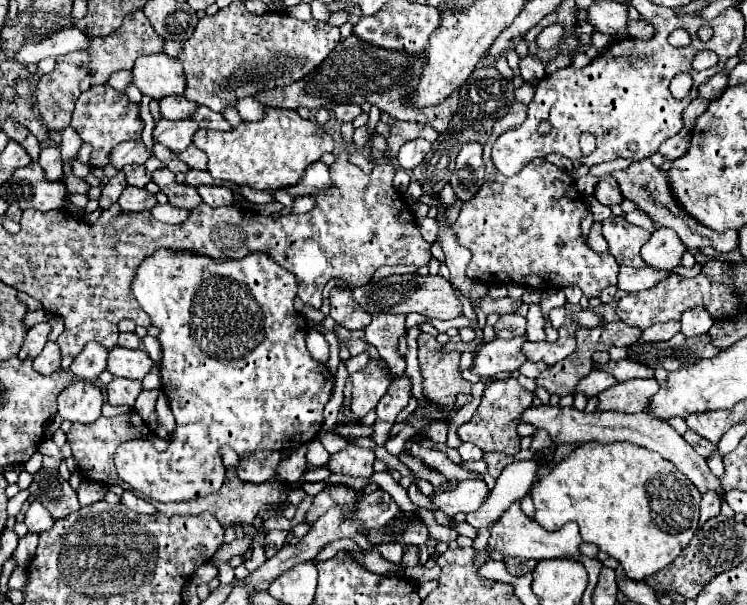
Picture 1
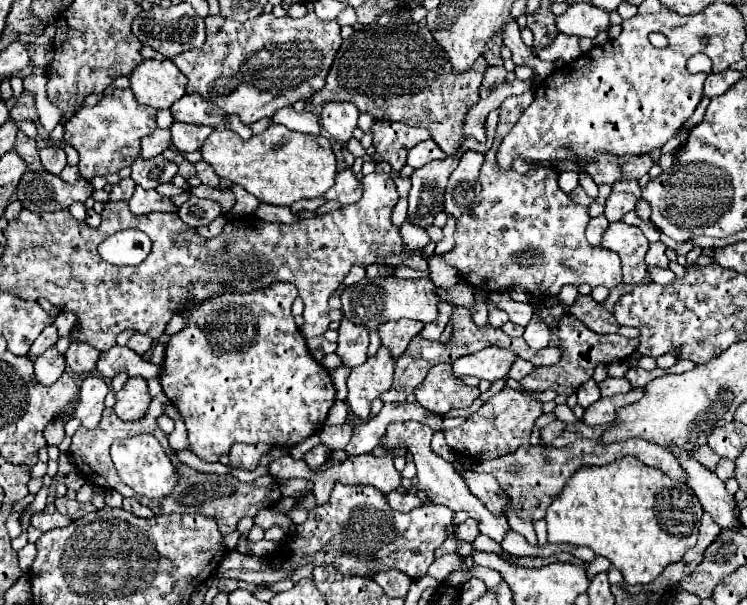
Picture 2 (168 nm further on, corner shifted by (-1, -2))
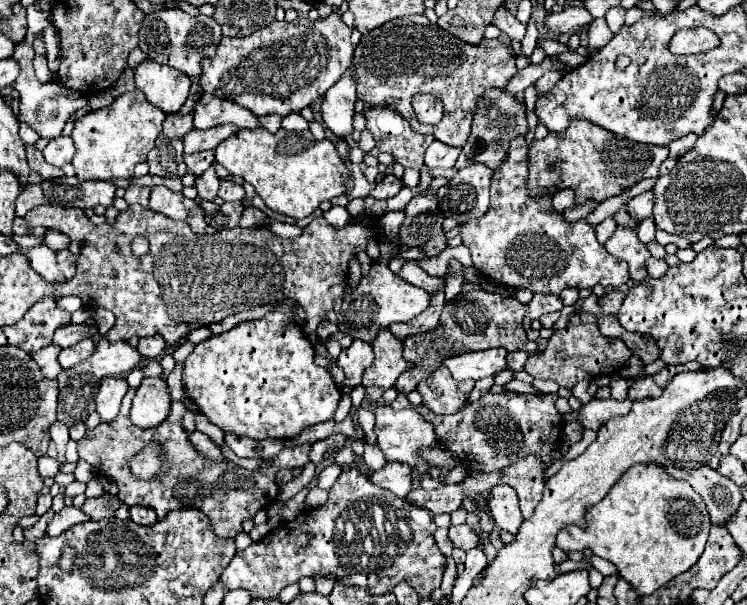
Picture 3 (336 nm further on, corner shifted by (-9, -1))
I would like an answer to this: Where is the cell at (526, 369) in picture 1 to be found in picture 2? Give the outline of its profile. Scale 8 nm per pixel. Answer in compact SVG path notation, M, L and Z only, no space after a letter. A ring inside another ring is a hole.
M516 358L516 364L510 368L508 376L514 378L514 380L522 380L528 372L532 372L532 364L528 364L528 360L522 360L522 358Z

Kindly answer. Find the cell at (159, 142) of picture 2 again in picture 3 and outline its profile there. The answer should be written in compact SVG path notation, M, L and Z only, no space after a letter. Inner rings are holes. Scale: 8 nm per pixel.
M192 113L186 117L180 115L166 115L164 121L164 137L168 139L182 139L192 129Z

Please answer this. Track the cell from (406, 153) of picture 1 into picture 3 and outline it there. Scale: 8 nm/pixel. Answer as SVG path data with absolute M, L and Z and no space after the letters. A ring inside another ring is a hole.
M434 141L426 149L426 165L428 167L440 167L440 169L452 169L458 155L460 155L460 149L444 145L440 141Z

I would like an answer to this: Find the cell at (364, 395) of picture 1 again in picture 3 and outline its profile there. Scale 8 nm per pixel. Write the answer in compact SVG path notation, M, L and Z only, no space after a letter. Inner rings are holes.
M388 329L378 333L378 337L372 341L372 349L376 359L372 367L364 371L362 385L366 389L368 401L376 403L406 369L406 361L402 357L402 341L396 339Z

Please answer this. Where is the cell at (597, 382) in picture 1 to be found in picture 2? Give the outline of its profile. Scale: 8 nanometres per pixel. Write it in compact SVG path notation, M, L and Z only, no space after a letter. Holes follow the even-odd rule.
M606 378L600 384L602 396L614 396L614 394L620 394L620 392L630 392L630 390L632 390L632 386L626 378Z

